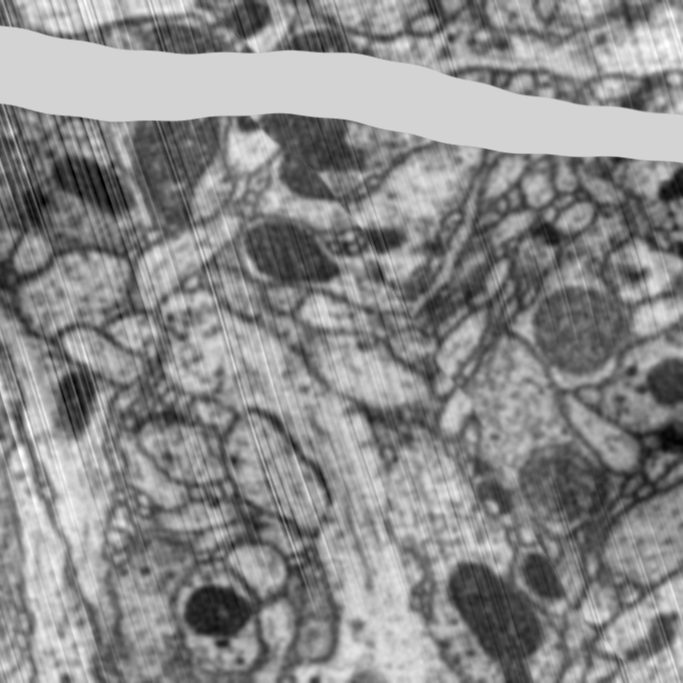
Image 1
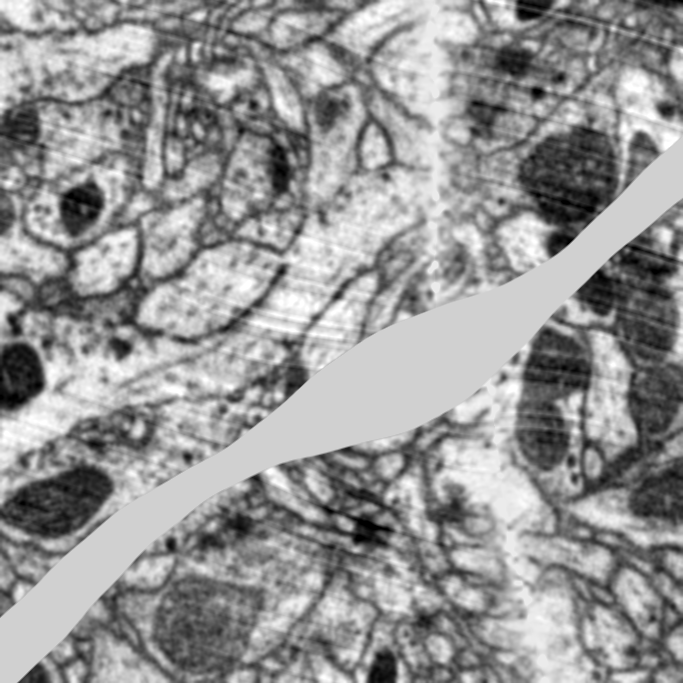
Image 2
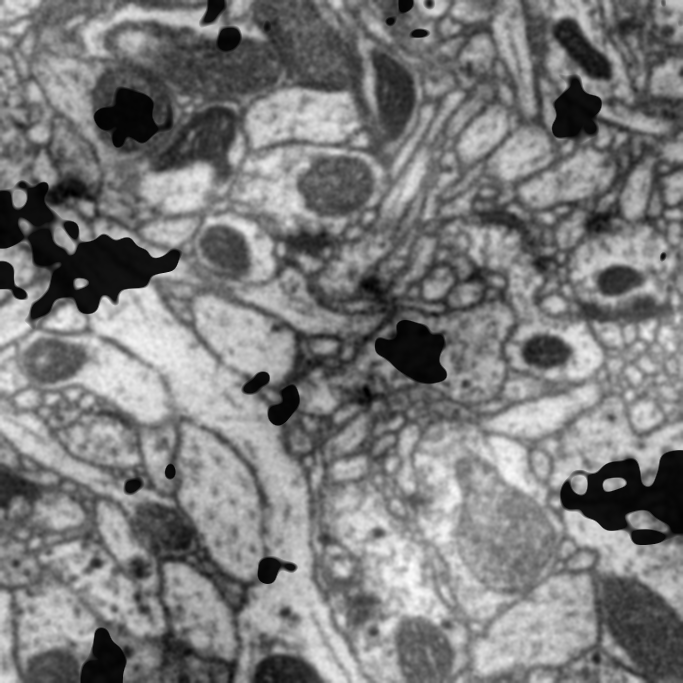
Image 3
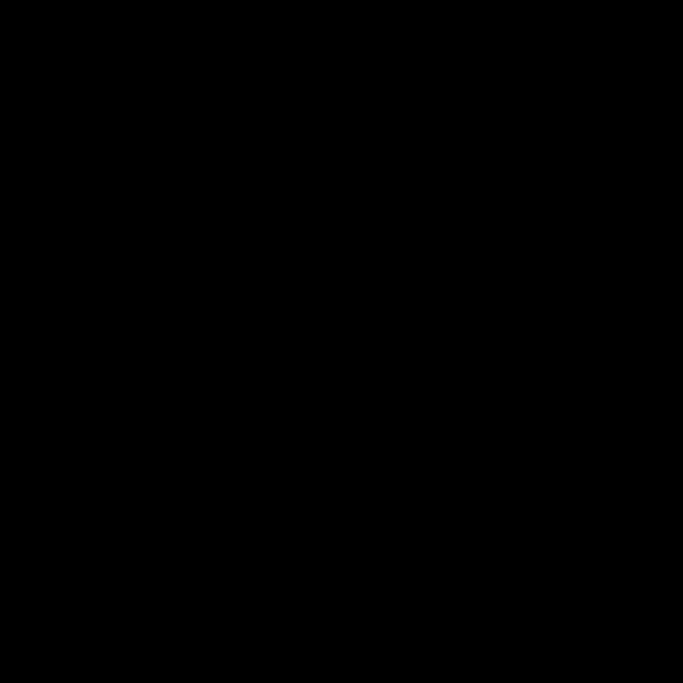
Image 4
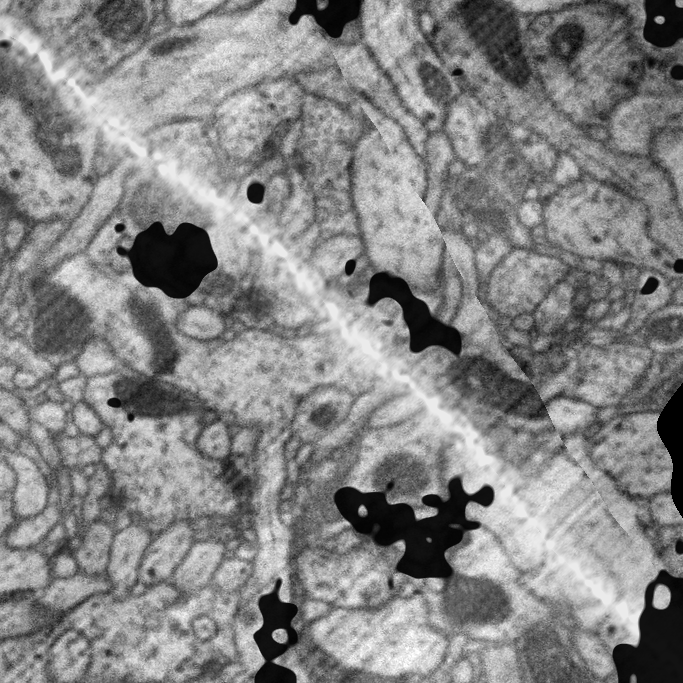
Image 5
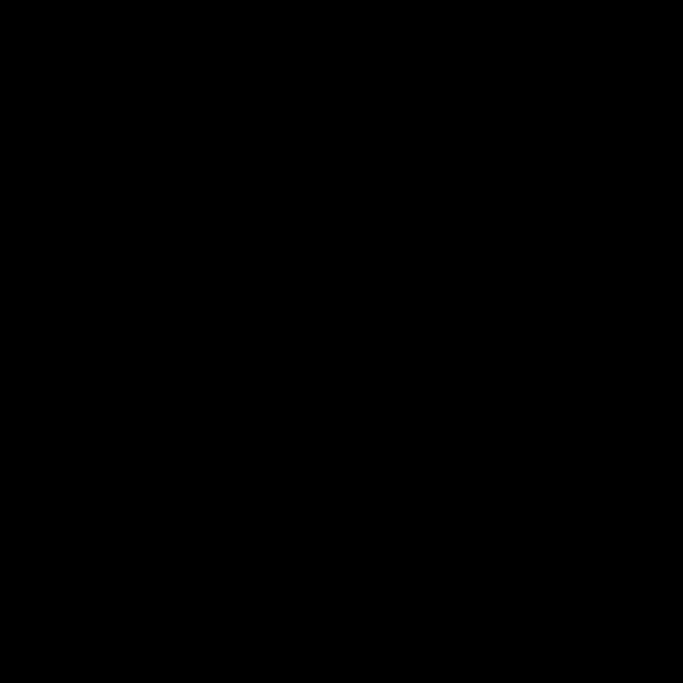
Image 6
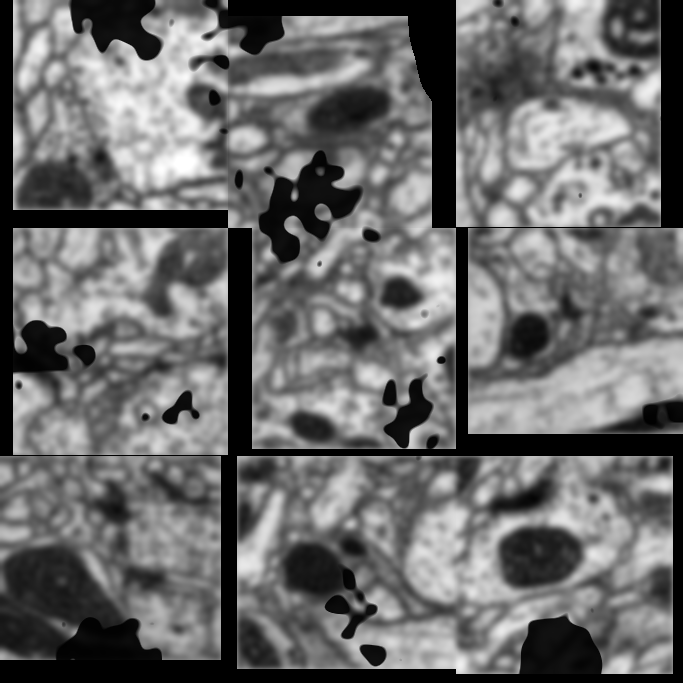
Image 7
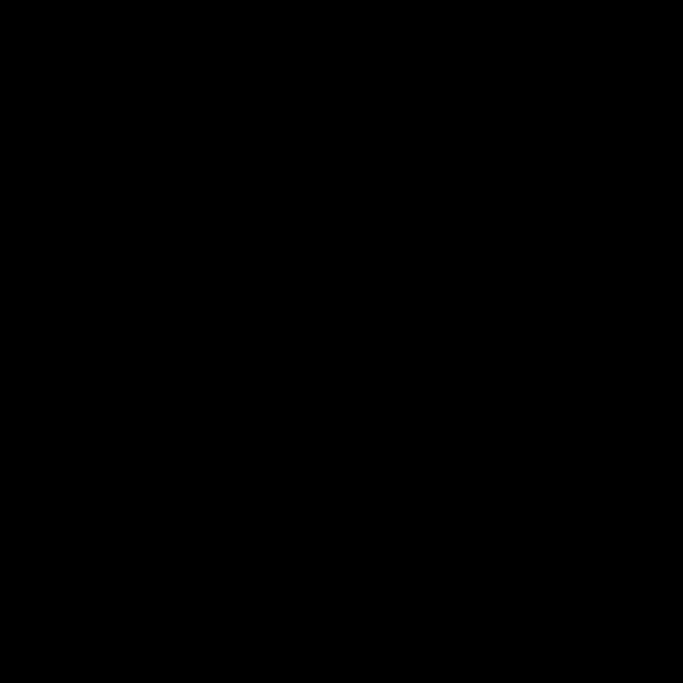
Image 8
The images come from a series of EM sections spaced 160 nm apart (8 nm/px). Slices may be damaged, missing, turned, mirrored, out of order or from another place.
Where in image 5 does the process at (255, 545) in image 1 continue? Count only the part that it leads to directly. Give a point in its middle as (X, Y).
(389, 27)

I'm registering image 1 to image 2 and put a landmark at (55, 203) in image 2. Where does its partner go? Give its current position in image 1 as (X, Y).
(211, 637)

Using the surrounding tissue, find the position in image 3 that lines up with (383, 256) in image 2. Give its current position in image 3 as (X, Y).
(188, 313)

